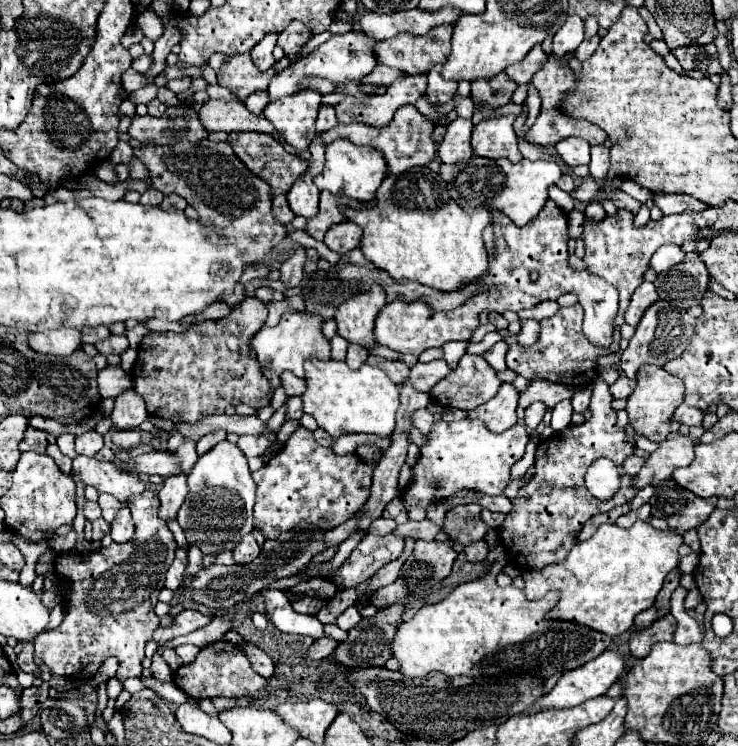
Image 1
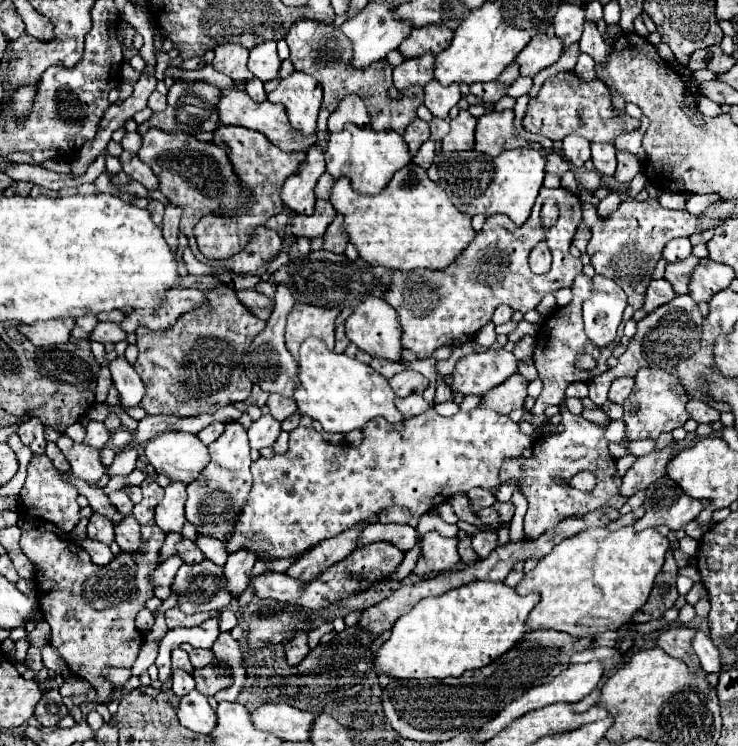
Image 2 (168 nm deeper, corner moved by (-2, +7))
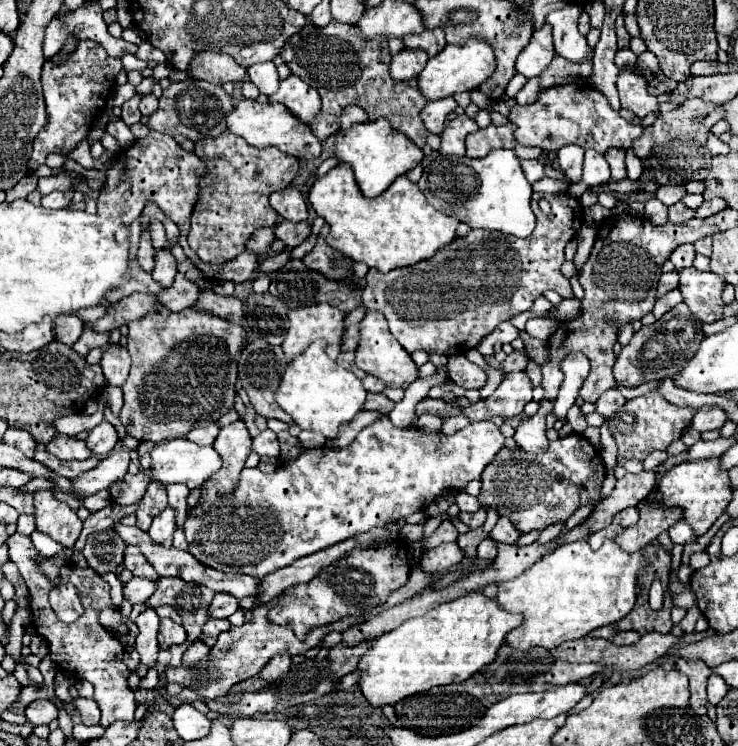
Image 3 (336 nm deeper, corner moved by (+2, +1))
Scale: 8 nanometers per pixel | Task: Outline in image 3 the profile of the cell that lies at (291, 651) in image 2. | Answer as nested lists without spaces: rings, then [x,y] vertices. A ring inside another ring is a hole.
[[[278,654],[278,656],[274,656],[274,658],[262,668],[260,678],[272,682],[272,680],[284,676],[284,674],[290,670],[290,666],[292,666],[292,658],[290,658],[288,654]]]

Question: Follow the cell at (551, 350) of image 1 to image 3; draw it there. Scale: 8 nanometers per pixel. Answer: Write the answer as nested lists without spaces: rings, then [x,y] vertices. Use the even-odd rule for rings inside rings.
[[[610,216],[608,220],[602,222],[596,244],[592,248],[592,254],[578,274],[580,284],[586,290],[586,296],[582,300],[582,314],[577,319],[560,322],[559,328],[548,340],[550,364],[546,362],[541,366],[543,377],[541,386],[545,391],[544,400],[540,402],[540,410],[532,418],[522,420],[514,434],[516,444],[530,454],[542,454],[542,450],[546,450],[546,446],[548,446],[546,414],[552,412],[563,381],[560,362],[564,360],[564,356],[568,356],[570,352],[582,352],[590,358],[592,370],[590,370],[590,376],[586,378],[584,386],[580,388],[580,396],[586,402],[596,402],[602,396],[602,392],[612,388],[616,382],[612,376],[612,366],[616,360],[612,346],[616,344],[618,326],[612,326],[610,322],[600,320],[600,314],[612,316],[612,320],[618,324],[628,324],[632,320],[640,320],[642,316],[652,312],[652,306],[656,300],[656,284],[658,284],[660,272],[662,272],[658,268],[668,260],[672,250],[680,244],[696,242],[720,228],[718,220],[712,222],[708,218],[704,218],[704,220],[692,218],[686,224],[664,224],[664,226],[656,226],[646,218],[630,218],[630,220],[632,222],[628,222],[628,226],[622,226],[622,228],[620,228],[616,216]]]

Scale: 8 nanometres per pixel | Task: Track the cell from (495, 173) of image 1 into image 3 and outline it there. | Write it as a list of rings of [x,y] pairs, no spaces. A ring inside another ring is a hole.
[[[492,150],[482,160],[432,152],[424,158],[424,172],[418,186],[438,212],[456,216],[460,222],[468,222],[472,228],[498,230],[526,238],[532,234],[536,218],[530,208],[532,184],[526,180],[520,162],[522,160],[514,150]]]

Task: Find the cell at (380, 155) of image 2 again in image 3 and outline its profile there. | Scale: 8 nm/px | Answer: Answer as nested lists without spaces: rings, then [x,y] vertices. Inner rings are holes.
[[[382,118],[376,122],[352,124],[348,130],[336,132],[334,156],[338,158],[340,164],[348,164],[354,170],[360,192],[366,198],[380,196],[394,182],[394,178],[406,174],[424,158],[418,146],[414,146],[404,134],[392,130],[392,126]]]

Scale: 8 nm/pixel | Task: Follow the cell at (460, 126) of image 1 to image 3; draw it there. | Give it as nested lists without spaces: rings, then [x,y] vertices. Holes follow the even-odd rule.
[[[458,114],[454,120],[448,122],[448,126],[442,132],[442,144],[440,144],[440,154],[444,156],[462,156],[466,154],[464,140],[468,134],[476,132],[478,124],[468,118],[466,114]]]

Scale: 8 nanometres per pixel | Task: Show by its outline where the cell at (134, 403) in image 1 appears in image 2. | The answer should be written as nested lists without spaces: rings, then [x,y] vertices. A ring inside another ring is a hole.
[[[116,356],[110,362],[110,372],[112,372],[112,380],[114,386],[120,392],[120,400],[122,406],[138,406],[142,396],[144,396],[144,384],[138,378],[136,370],[128,364],[128,360],[124,356]]]

